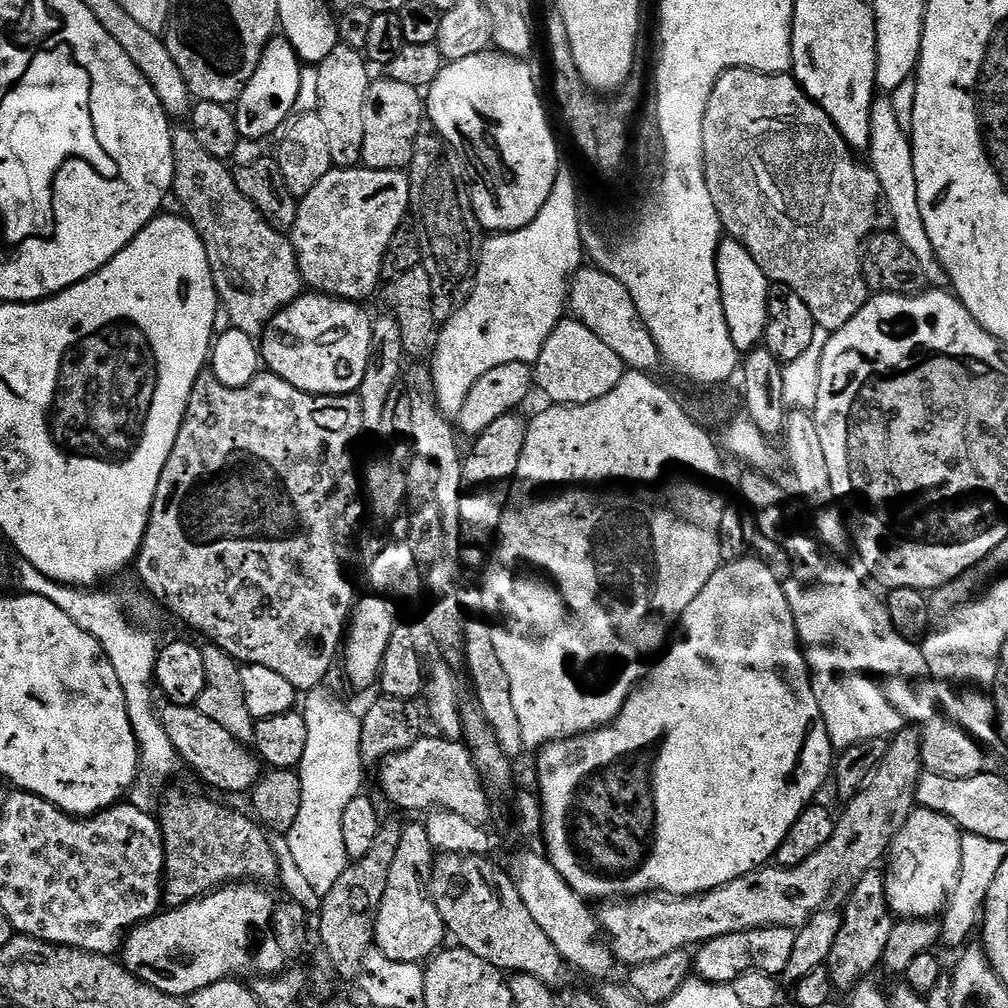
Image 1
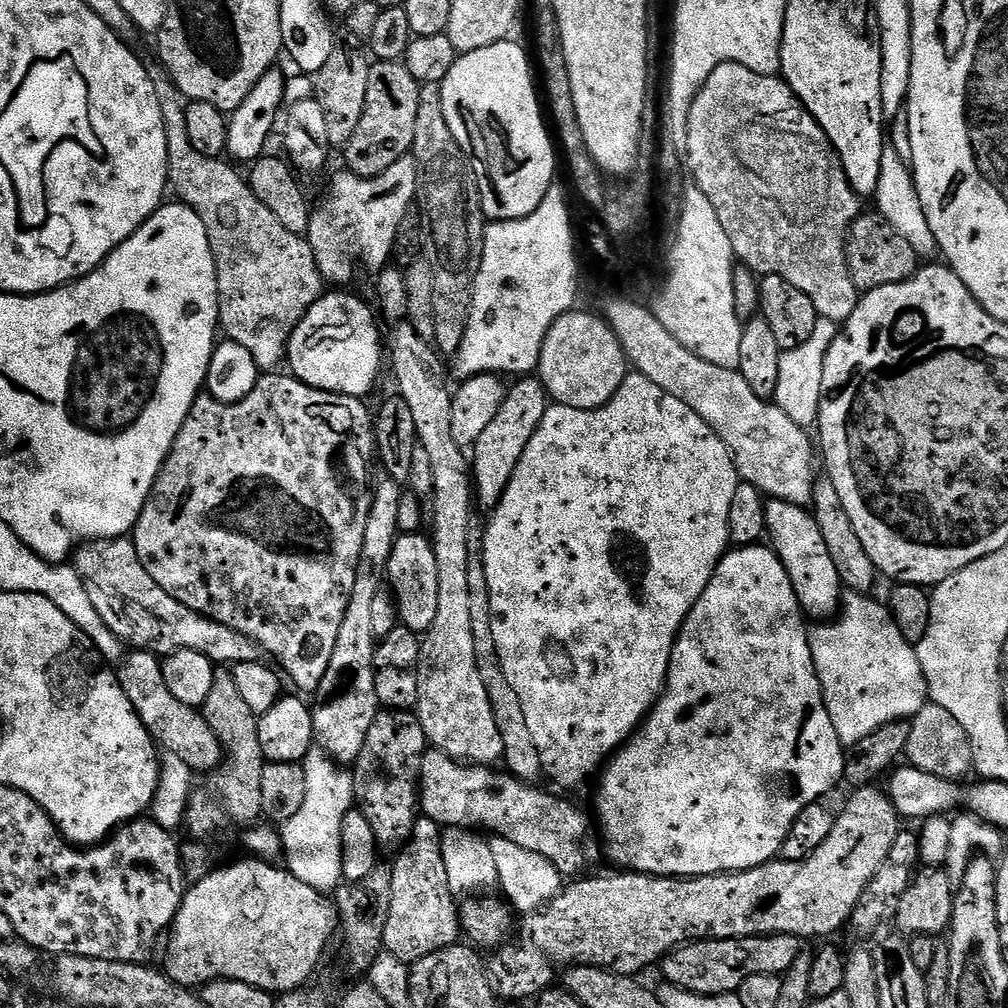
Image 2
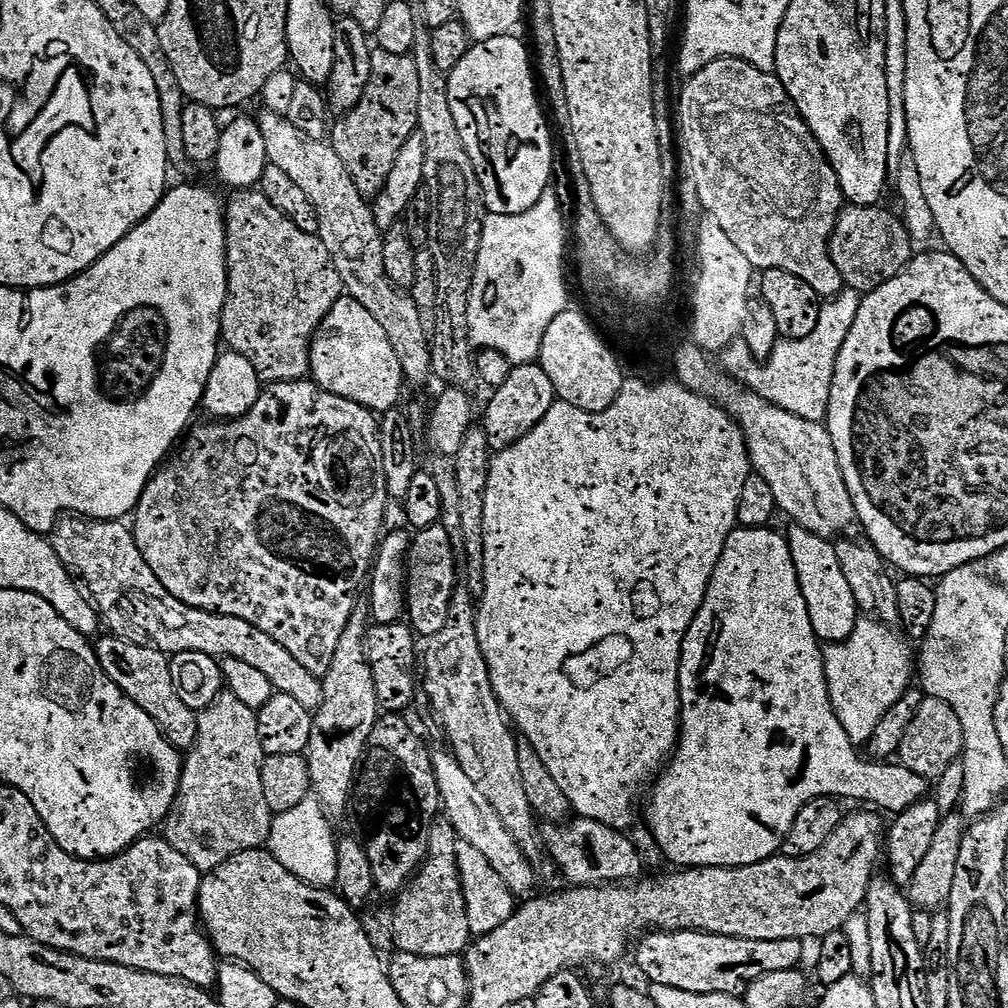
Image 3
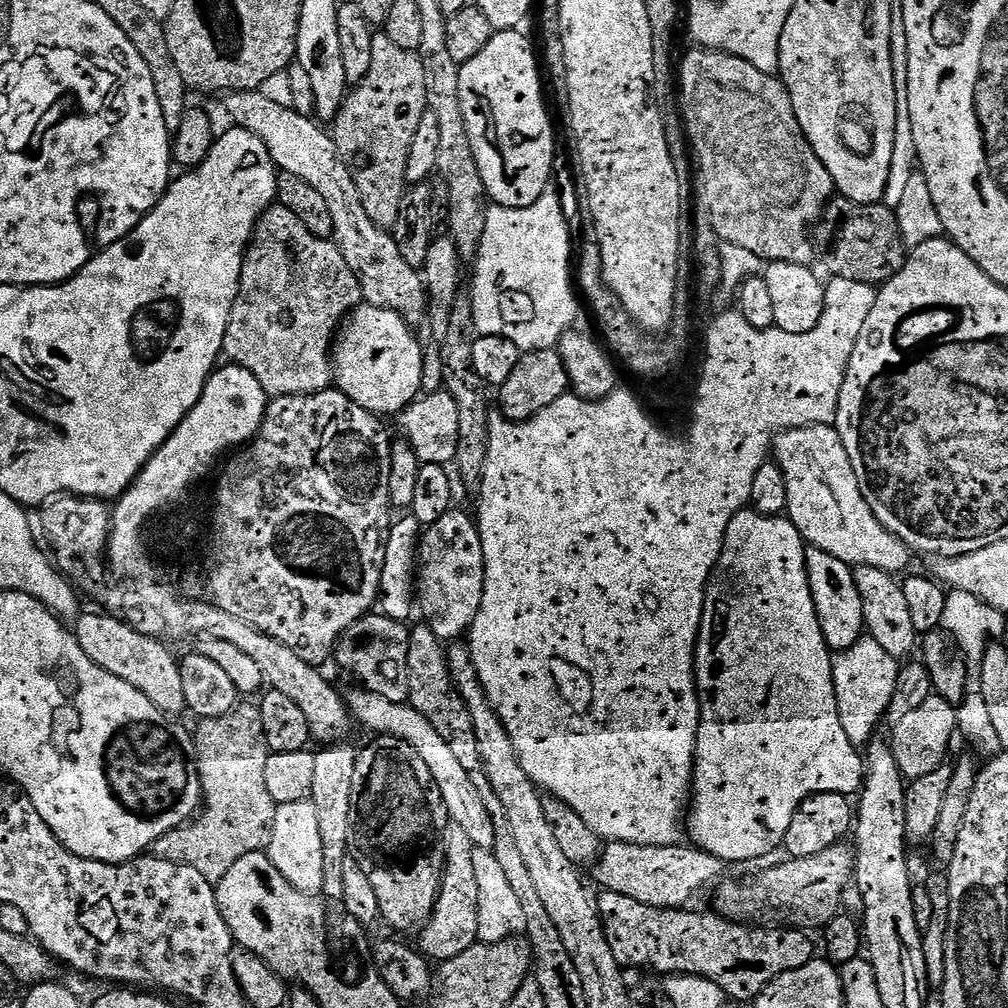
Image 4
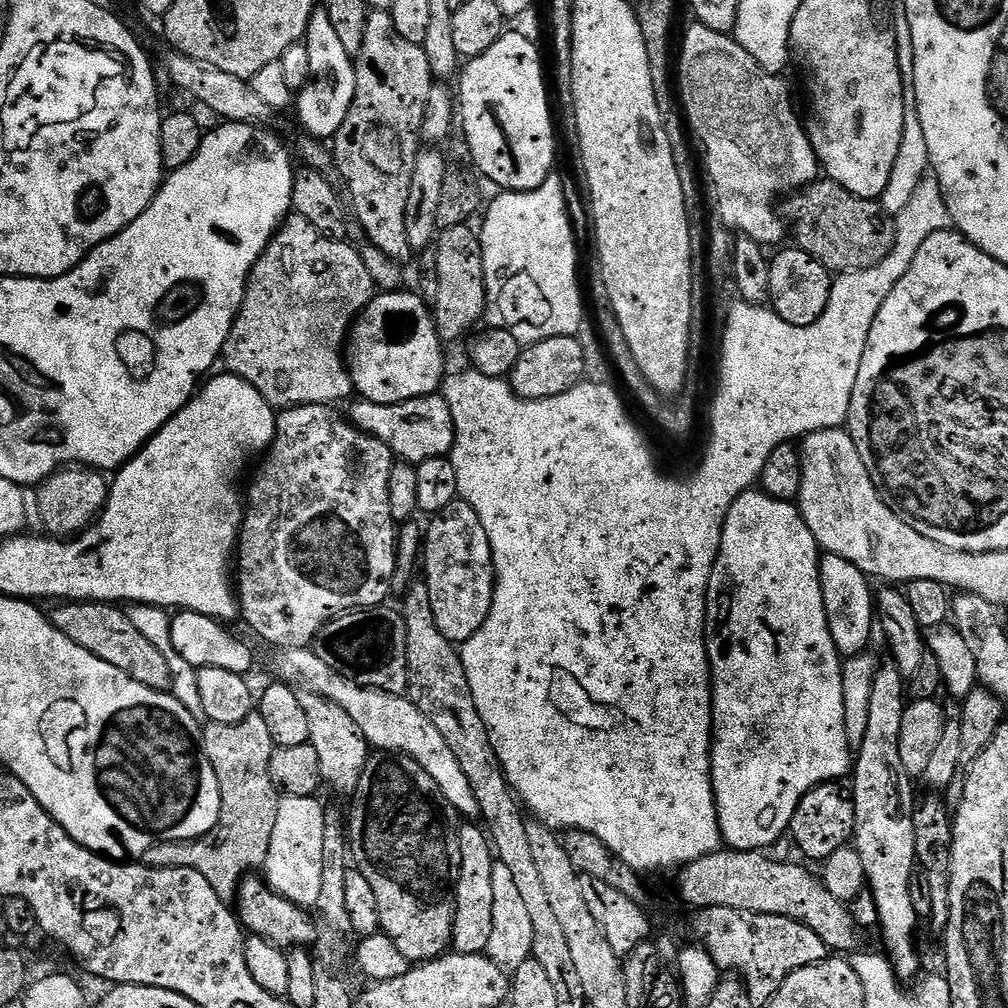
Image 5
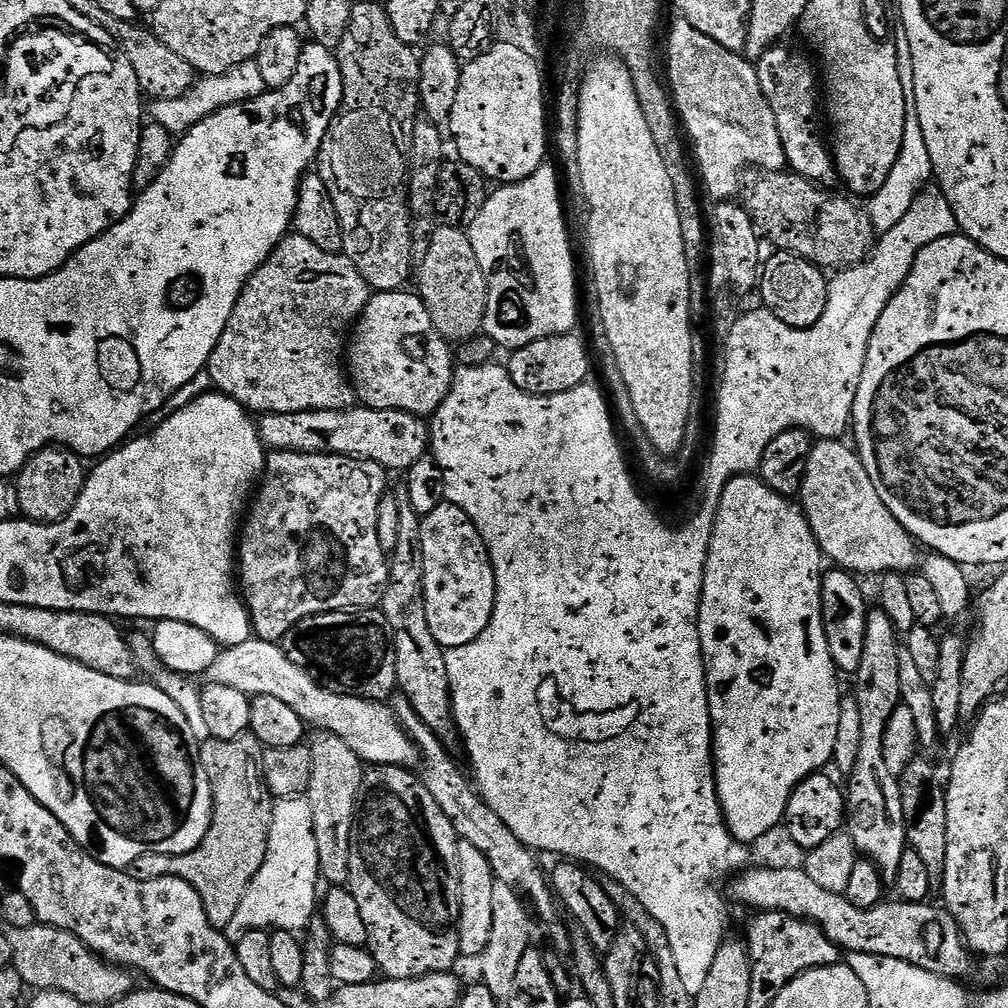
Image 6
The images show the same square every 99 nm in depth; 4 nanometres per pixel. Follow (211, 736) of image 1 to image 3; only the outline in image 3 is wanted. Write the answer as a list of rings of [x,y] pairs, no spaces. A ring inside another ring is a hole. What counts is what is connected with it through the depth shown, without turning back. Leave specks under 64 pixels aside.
[[[104,634],[95,641],[96,656],[100,660],[102,670],[120,689],[130,697],[150,718],[154,718],[156,725],[164,731],[164,737],[176,748],[188,750],[195,745],[198,722],[197,713],[178,694],[178,686],[174,686],[172,677],[172,662],[165,653],[158,648],[142,646],[121,636]]]

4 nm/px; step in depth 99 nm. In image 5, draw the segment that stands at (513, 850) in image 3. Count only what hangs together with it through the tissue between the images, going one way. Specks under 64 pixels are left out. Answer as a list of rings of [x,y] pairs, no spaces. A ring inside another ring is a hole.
[[[311,647],[285,648],[275,654],[276,668],[285,676],[281,676],[285,681],[304,684],[300,686],[318,693],[332,704],[342,706],[342,710],[354,718],[358,730],[362,730],[373,749],[414,758],[414,762],[418,762],[422,770],[434,778],[442,794],[461,817],[472,818],[477,815],[478,798],[474,798],[474,790],[470,790],[470,781],[466,779],[458,758],[454,758],[454,750],[446,746],[446,738],[438,734],[438,726],[434,726],[434,722],[430,722],[430,718],[426,718],[426,714],[422,714],[422,710],[418,710],[418,706],[414,706],[407,695],[395,696],[377,688],[364,688],[346,679],[338,674],[338,670],[330,670],[330,666],[326,666],[326,662],[322,662],[322,658],[318,658]]]

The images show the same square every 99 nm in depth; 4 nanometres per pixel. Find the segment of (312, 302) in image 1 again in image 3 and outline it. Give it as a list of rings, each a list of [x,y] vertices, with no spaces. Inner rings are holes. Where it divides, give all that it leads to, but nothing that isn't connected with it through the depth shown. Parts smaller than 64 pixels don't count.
[[[347,294],[340,296],[338,302],[334,302],[330,314],[326,314],[326,318],[320,324],[320,329],[312,337],[310,376],[327,392],[338,394],[350,402],[358,402],[363,408],[369,408],[374,414],[383,414],[397,407],[401,403],[400,395],[403,394],[404,388],[406,389],[404,367],[398,354],[394,352],[394,346],[390,344],[390,338],[386,334],[382,322],[378,322],[378,318],[374,318],[374,314],[370,314],[370,310],[366,310],[366,306],[362,306],[362,302],[358,302]]]

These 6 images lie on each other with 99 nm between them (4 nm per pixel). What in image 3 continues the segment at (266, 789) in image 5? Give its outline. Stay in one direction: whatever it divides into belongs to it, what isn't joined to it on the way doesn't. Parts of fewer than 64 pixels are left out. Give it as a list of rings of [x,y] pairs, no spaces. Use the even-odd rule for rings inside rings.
[[[225,690],[196,717],[196,742],[184,760],[184,772],[180,775],[180,793],[176,796],[176,804],[168,819],[162,825],[162,836],[170,842],[170,846],[174,846],[174,850],[178,850],[178,854],[190,858],[190,862],[202,874],[214,871],[222,866],[222,862],[234,858],[234,854],[264,848],[270,838],[274,813],[266,802],[265,791],[262,790],[265,755],[262,738],[258,738],[256,713],[257,709],[245,706],[239,698],[234,698],[232,692]]]

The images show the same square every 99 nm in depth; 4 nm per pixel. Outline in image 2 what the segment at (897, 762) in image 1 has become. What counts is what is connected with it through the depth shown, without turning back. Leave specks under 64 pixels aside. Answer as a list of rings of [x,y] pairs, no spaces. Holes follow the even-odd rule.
[[[883,787],[858,788],[851,794],[853,796],[845,802],[844,809],[838,812],[836,816],[836,825],[834,830],[830,830],[830,838],[826,838],[826,842],[822,842],[822,846],[818,846],[818,850],[814,850],[814,854],[810,854],[810,858],[805,860],[777,858],[745,872],[719,872],[713,876],[648,876],[645,872],[620,870],[615,873],[617,876],[592,876],[589,880],[580,878],[569,883],[572,885],[569,888],[567,885],[551,902],[539,908],[538,911],[525,915],[523,917],[524,925],[521,928],[519,925],[518,935],[501,944],[498,951],[493,955],[497,956],[493,958],[492,964],[490,960],[490,975],[499,999],[501,1001],[530,999],[529,1001],[531,1001],[533,998],[539,997],[541,992],[553,987],[555,980],[552,979],[556,976],[556,964],[564,964],[563,966],[588,964],[592,968],[605,968],[607,972],[616,972],[620,976],[635,977],[640,974],[636,972],[642,971],[643,968],[648,968],[651,964],[659,965],[669,952],[697,940],[738,940],[741,936],[798,936],[807,938],[807,936],[828,936],[831,932],[838,931],[843,924],[845,927],[851,921],[852,912],[862,898],[862,890],[866,890],[870,878],[874,878],[874,874],[878,874],[882,862],[886,862],[886,854],[890,854],[890,846],[894,846],[894,838],[898,838],[898,834],[902,830],[902,817],[896,813],[894,802]]]

